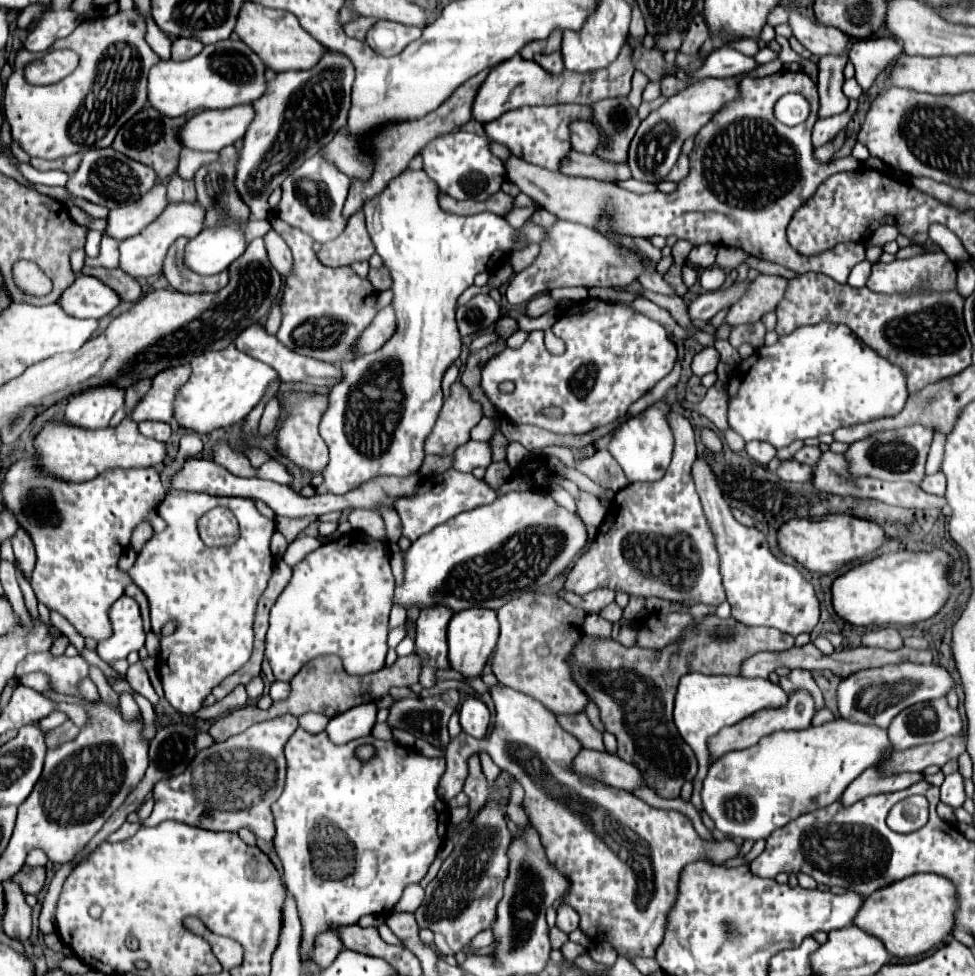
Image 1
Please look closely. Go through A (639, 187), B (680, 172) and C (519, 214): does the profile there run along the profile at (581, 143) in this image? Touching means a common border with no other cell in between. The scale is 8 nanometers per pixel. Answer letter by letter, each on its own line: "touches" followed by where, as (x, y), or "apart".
A: apart
B: apart
C: apart

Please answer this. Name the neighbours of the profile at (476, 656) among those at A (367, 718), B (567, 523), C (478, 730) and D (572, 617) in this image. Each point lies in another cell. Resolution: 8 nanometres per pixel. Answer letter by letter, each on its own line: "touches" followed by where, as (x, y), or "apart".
A: apart
B: touches (476, 607)
C: apart
D: touches (498, 636)

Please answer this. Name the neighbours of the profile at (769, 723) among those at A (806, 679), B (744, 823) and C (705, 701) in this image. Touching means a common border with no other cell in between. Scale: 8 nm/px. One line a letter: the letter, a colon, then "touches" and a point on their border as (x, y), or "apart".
A: touches (808, 693)
B: touches (758, 741)
C: touches (737, 723)

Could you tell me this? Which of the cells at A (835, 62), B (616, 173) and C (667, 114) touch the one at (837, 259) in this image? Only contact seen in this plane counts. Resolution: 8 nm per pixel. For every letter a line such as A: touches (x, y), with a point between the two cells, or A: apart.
A: touches (818, 102)
B: touches (586, 177)
C: touches (721, 109)

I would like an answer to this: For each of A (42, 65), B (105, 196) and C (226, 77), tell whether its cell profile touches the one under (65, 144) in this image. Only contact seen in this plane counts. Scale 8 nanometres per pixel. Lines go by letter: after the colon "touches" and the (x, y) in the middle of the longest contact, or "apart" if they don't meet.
A: touches (59, 79)
B: touches (96, 148)
C: touches (147, 82)

